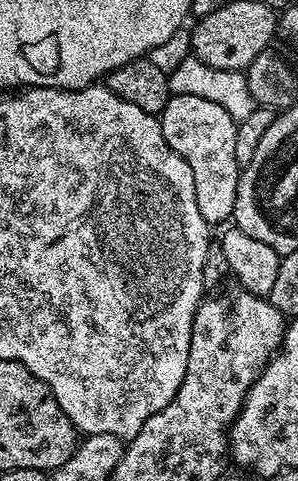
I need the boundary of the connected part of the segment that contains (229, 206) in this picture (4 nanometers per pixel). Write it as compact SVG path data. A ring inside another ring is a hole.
M178 95L169 97L166 107L158 115L162 135L166 143L186 163L190 163L190 172L194 174L194 199L198 199L198 212L210 226L216 227L219 221L229 220L236 206L238 183L242 167L234 155L237 121L218 107L210 99L198 99L198 95Z

